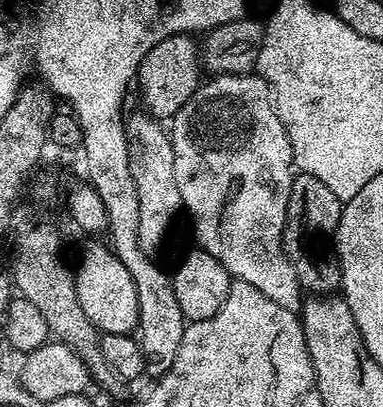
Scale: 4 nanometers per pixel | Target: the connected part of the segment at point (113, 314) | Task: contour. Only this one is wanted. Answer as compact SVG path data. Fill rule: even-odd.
M91 241L83 251L83 260L77 264L75 281L77 298L81 309L100 333L109 335L131 335L139 326L137 285L129 277L129 269L121 265L115 252L103 241Z

